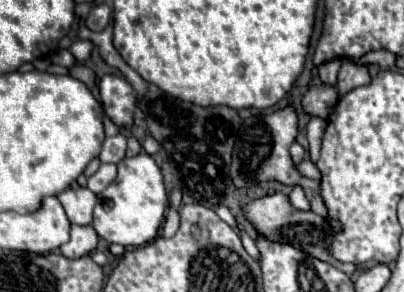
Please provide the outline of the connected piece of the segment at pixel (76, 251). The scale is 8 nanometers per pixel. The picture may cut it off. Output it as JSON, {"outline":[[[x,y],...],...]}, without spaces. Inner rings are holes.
{"outline":[[[72,225],[70,241],[64,243],[60,247],[60,251],[68,259],[80,259],[84,255],[90,255],[98,247],[98,241],[100,241],[100,237],[98,237],[98,233],[94,231],[92,225],[86,225],[86,227]]]}

